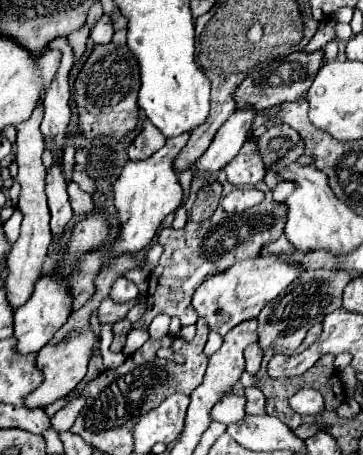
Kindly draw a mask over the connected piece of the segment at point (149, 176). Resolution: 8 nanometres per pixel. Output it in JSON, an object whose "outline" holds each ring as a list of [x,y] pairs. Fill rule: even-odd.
{"outline":[[[182,133],[178,137],[166,139],[166,145],[148,159],[124,161],[120,175],[114,183],[114,203],[118,207],[120,221],[122,221],[122,231],[112,245],[112,251],[116,255],[122,255],[126,251],[134,253],[146,249],[150,241],[156,237],[164,217],[182,203],[182,185],[178,179],[178,171],[174,167],[174,159],[178,157],[186,141],[188,141],[188,133]]]}

